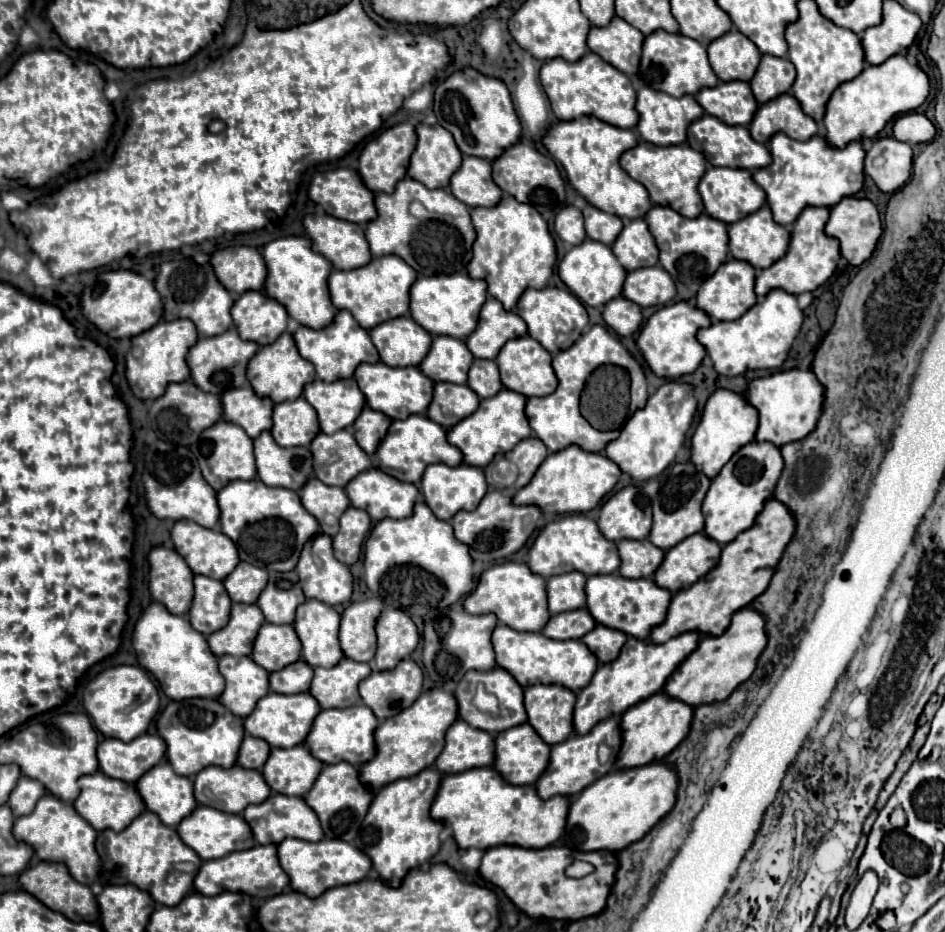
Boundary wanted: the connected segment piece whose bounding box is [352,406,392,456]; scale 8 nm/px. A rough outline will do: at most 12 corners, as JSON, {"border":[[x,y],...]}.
{"border":[[364,406],[352,426],[360,448],[372,456],[392,424],[390,416]]}

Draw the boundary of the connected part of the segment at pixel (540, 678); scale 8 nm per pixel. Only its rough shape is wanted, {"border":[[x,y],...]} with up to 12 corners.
{"border":[[498,624],[496,662],[520,686],[582,690],[598,668],[582,640]]}

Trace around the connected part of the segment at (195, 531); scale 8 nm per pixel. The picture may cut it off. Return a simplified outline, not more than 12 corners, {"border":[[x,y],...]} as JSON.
{"border":[[192,520],[172,542],[194,574],[224,580],[240,562],[226,534]]}

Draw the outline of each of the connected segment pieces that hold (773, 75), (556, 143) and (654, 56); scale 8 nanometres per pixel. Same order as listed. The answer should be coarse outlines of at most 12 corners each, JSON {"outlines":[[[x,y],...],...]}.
{"outlines":[[[764,54],[750,86],[764,104],[790,92],[796,70],[788,58]],[[558,122],[544,146],[592,206],[628,220],[652,208],[620,166],[632,130]],[[646,36],[638,76],[674,98],[718,84],[688,36]]]}

